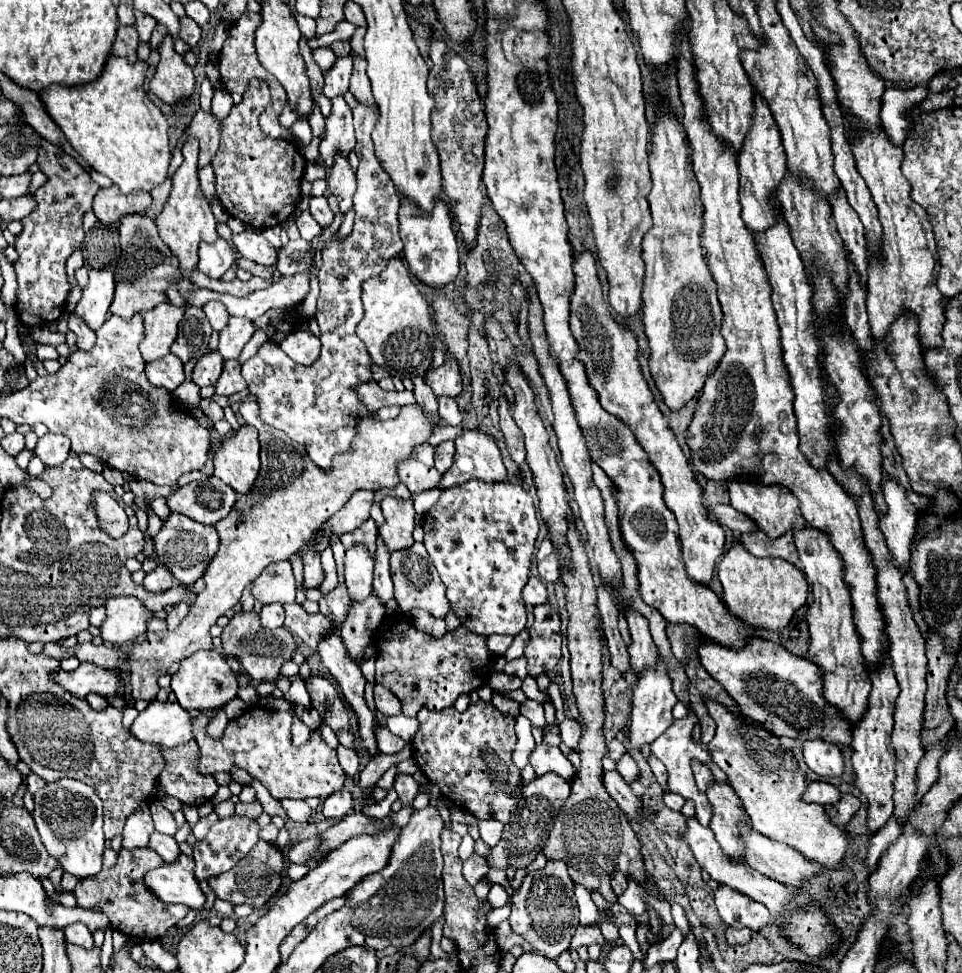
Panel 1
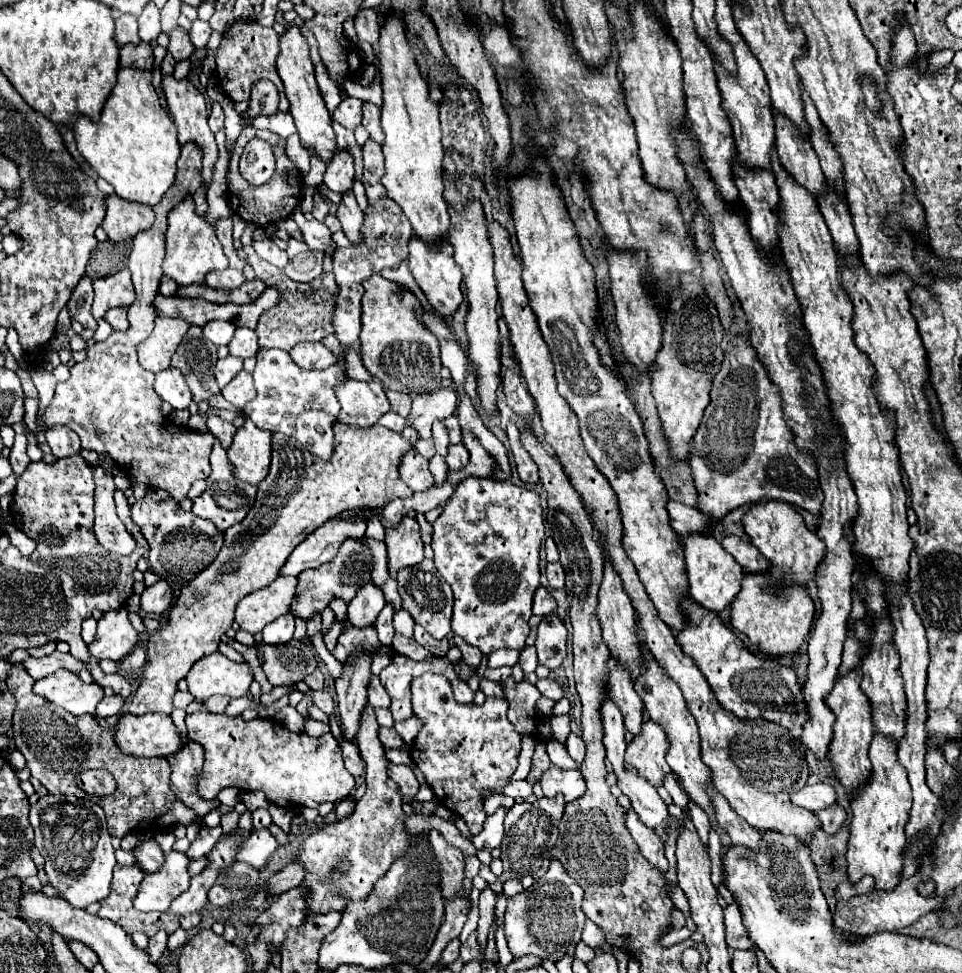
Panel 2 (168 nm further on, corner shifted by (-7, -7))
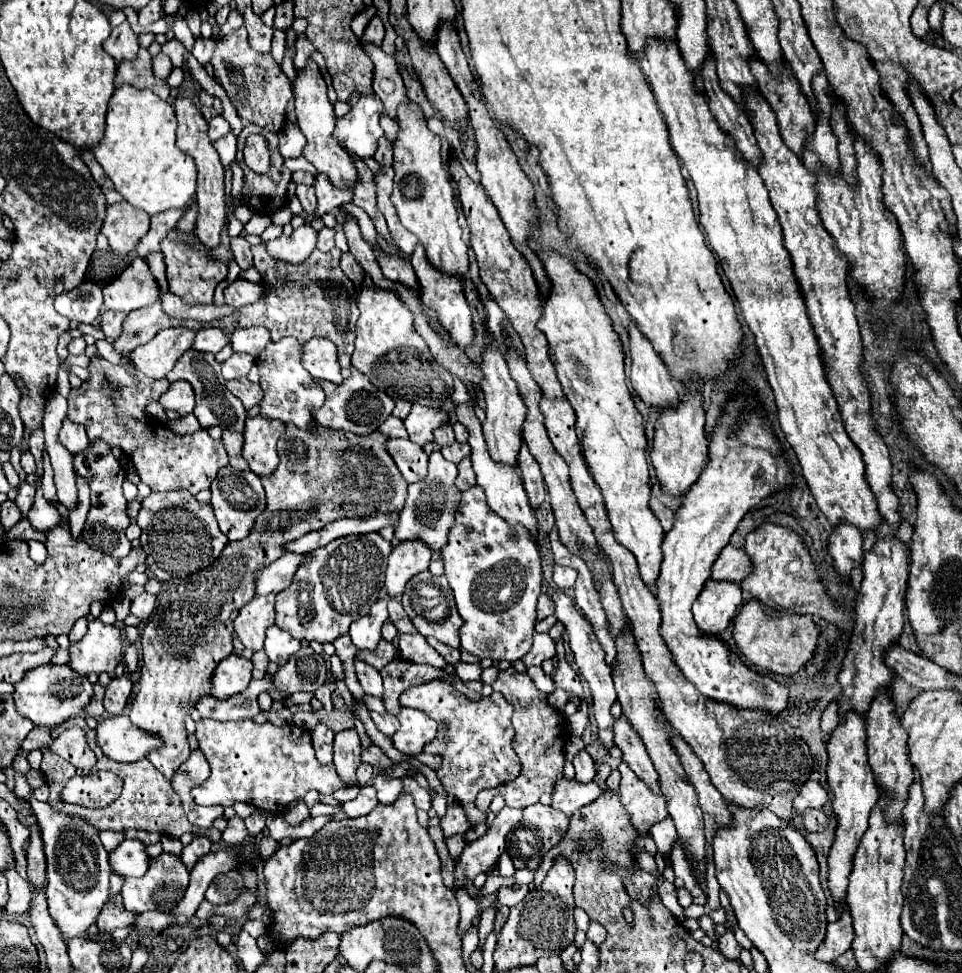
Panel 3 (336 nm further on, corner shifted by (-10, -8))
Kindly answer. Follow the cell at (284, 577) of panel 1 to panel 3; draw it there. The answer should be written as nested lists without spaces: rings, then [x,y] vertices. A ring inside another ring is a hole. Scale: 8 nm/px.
[[[277,594],[255,596],[239,610],[239,616],[233,622],[239,640],[253,652],[263,648],[265,630],[275,622],[275,596]]]

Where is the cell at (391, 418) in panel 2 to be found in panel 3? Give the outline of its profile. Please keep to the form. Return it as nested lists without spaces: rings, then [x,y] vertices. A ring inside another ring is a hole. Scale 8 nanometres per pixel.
[[[389,416],[381,426],[379,430],[383,434],[387,434],[389,438],[407,438],[407,430],[403,426],[403,420],[401,418],[395,418],[395,416]]]

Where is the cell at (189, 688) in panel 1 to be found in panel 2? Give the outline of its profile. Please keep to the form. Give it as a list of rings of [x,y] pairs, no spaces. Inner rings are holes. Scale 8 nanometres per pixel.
[[[212,653],[200,659],[186,677],[188,689],[198,703],[212,695],[242,697],[252,683],[252,669],[248,663],[234,663],[222,653]]]

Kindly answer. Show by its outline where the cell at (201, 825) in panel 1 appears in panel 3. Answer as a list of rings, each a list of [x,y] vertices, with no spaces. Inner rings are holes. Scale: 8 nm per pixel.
[[[197,836],[191,844],[187,844],[187,846],[183,848],[181,860],[183,860],[183,864],[187,866],[187,870],[191,870],[199,858],[203,858],[205,854],[211,852],[211,844],[213,844],[211,838],[207,838],[207,836]]]

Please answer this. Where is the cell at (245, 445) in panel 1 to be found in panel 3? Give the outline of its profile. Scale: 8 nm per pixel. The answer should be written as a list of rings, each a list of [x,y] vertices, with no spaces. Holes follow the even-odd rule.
[[[263,416],[247,418],[241,454],[257,476],[269,476],[275,472],[279,464],[277,440],[283,432],[285,426],[281,422],[267,422]]]

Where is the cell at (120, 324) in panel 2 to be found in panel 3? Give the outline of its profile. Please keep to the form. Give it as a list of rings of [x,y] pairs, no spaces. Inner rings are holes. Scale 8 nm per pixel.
[[[107,310],[107,312],[103,314],[101,326],[103,326],[103,332],[105,332],[105,336],[107,336],[109,342],[117,340],[117,338],[123,334],[123,320],[125,320],[125,316],[123,316],[121,312],[111,312],[111,310]]]

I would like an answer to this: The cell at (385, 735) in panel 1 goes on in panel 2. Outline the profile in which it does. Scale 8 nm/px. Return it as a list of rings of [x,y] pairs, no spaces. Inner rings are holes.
[[[380,727],[380,729],[378,729],[378,735],[380,735],[382,745],[388,747],[388,749],[390,749],[390,747],[402,747],[402,745],[404,745],[394,727]]]

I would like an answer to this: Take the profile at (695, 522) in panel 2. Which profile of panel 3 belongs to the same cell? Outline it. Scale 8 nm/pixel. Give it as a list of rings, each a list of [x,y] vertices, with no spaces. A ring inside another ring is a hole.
[[[651,500],[651,508],[653,508],[653,512],[655,512],[655,516],[659,518],[659,522],[661,522],[661,526],[663,526],[663,530],[665,532],[669,532],[671,528],[673,528],[673,520],[675,520],[675,512],[671,510],[671,508],[667,508],[665,504],[661,504],[659,500]]]

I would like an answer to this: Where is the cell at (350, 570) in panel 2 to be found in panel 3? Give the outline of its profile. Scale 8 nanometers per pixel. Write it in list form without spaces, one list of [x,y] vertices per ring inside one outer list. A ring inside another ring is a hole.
[[[377,532],[343,536],[311,552],[295,572],[291,586],[277,594],[275,624],[297,640],[333,642],[349,630],[355,618],[367,614],[367,606],[379,598],[389,552],[391,544]]]

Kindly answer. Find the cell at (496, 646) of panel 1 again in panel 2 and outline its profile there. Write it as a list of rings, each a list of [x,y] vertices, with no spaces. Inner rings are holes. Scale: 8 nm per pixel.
[[[496,649],[492,655],[488,655],[488,667],[490,669],[496,669],[496,667],[502,667],[502,665],[514,665],[518,663],[518,651],[510,651],[510,649]]]

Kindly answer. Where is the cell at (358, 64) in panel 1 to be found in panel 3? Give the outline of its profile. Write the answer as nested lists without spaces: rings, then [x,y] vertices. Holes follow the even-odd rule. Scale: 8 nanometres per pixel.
[[[381,136],[379,138],[379,146],[377,146],[377,152],[375,152],[375,160],[379,164],[391,164],[391,160],[393,160],[393,148],[391,148],[391,142],[387,140],[387,136]]]

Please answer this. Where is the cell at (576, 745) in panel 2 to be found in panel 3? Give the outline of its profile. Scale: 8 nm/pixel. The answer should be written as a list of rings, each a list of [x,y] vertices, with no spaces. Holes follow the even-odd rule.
[[[581,750],[581,752],[577,752],[575,754],[575,758],[573,758],[573,766],[575,766],[575,778],[577,780],[581,780],[581,782],[589,782],[589,780],[593,780],[593,776],[595,776],[595,762],[593,762],[593,758],[589,756],[589,752],[587,750]]]

